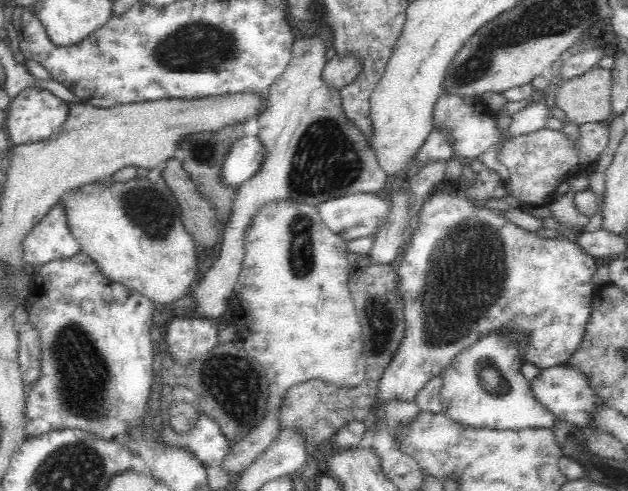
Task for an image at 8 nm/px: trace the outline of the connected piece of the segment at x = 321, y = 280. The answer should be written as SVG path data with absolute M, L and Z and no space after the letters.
M288 199L262 204L248 226L244 228L244 260L232 289L229 306L232 324L238 329L238 340L256 362L264 366L268 379L267 409L262 418L240 435L224 460L225 468L236 472L246 470L250 463L280 432L280 410L284 396L295 384L320 378L338 386L354 386L364 378L365 368L361 353L361 327L348 287L350 266L345 241L329 230L319 214L319 208L306 202Z

